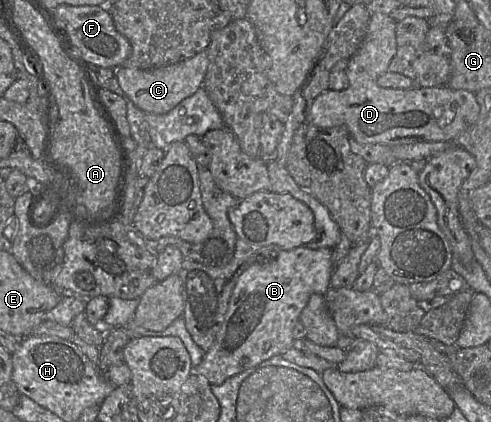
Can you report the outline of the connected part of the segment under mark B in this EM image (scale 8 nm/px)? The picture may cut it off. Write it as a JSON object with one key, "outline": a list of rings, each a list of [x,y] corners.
{"outline":[[[300,246],[292,250],[281,250],[273,259],[251,264],[238,278],[231,294],[225,319],[211,347],[204,353],[202,362],[193,369],[207,378],[211,385],[221,385],[226,379],[262,361],[281,355],[294,344],[293,329],[300,321],[300,315],[313,294],[325,295],[335,266],[332,249],[310,249]]]}

